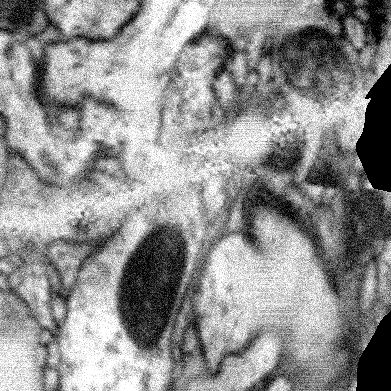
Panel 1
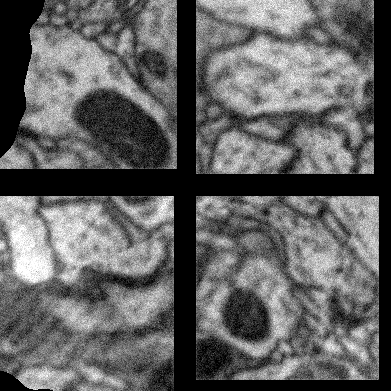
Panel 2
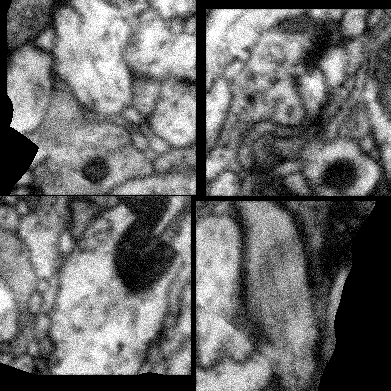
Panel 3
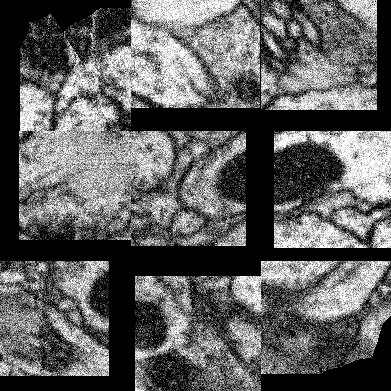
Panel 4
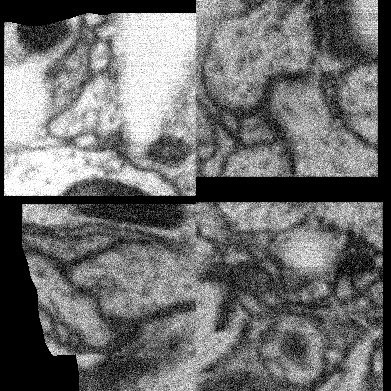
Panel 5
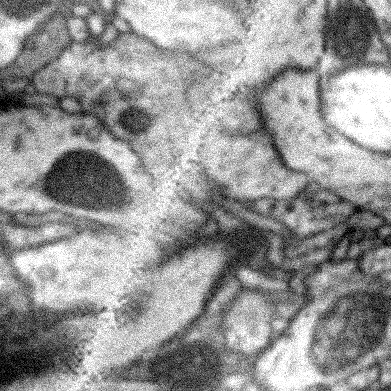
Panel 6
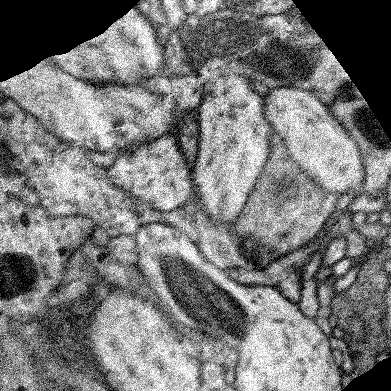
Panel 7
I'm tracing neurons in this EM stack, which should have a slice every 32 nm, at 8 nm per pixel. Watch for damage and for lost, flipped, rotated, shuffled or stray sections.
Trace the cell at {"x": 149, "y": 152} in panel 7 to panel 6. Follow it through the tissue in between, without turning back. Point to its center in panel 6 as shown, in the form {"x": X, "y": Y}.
{"x": 247, "y": 167}

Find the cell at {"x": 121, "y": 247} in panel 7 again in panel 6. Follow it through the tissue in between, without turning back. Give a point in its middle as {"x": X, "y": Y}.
{"x": 189, "y": 217}

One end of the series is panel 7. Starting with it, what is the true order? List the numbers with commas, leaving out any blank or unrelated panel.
7, 4, 2, 1, 3, 5, 6

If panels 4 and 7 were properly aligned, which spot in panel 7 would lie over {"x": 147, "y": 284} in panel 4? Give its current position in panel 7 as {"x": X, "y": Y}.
{"x": 51, "y": 260}

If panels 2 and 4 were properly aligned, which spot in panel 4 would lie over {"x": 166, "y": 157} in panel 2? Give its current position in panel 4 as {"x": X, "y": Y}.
{"x": 226, "y": 182}

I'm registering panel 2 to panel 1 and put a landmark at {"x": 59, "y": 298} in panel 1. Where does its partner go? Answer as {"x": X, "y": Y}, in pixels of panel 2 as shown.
{"x": 98, "y": 33}

